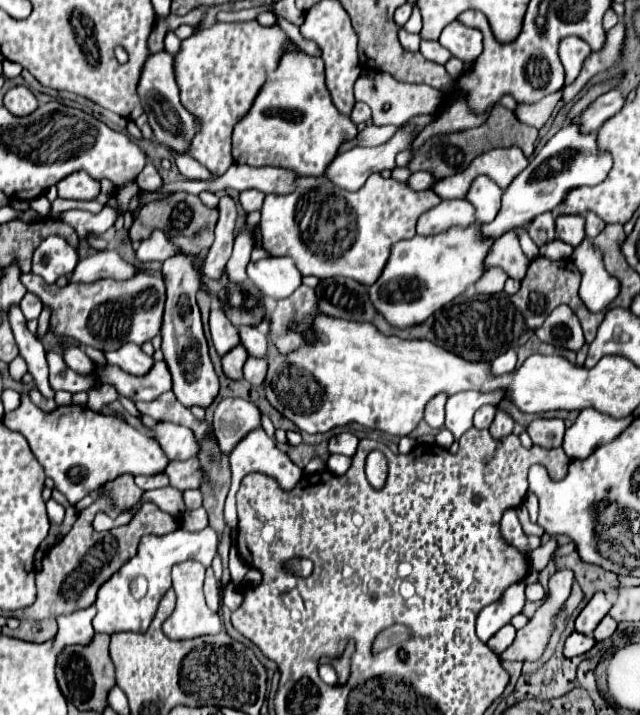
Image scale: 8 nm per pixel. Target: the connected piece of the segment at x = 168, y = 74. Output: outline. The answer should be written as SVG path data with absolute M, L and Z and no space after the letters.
M165 50L151 54L149 62L145 62L145 66L141 70L141 78L137 82L137 94L141 98L141 106L149 118L149 126L151 126L157 142L175 152L185 152L191 138L197 134L197 126L195 126L195 118L183 108L183 104L179 100L171 54L167 54Z

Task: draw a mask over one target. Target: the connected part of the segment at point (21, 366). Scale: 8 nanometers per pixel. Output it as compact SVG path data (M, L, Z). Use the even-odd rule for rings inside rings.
M20 355L9 363L8 368L10 376L17 381L21 381L22 376L28 371L26 362Z

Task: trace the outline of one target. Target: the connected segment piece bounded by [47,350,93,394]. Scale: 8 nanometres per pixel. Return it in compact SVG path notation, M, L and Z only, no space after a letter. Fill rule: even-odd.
M47 352L47 362L49 362L49 382L53 390L67 390L67 392L87 392L93 388L93 380L85 378L85 374L77 374L65 366L63 358L55 352Z

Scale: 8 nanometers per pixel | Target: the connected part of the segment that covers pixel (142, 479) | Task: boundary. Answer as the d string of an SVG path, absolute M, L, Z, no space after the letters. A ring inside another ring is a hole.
M163 473L153 476L136 475L134 481L142 490L154 490L169 485L169 479Z

